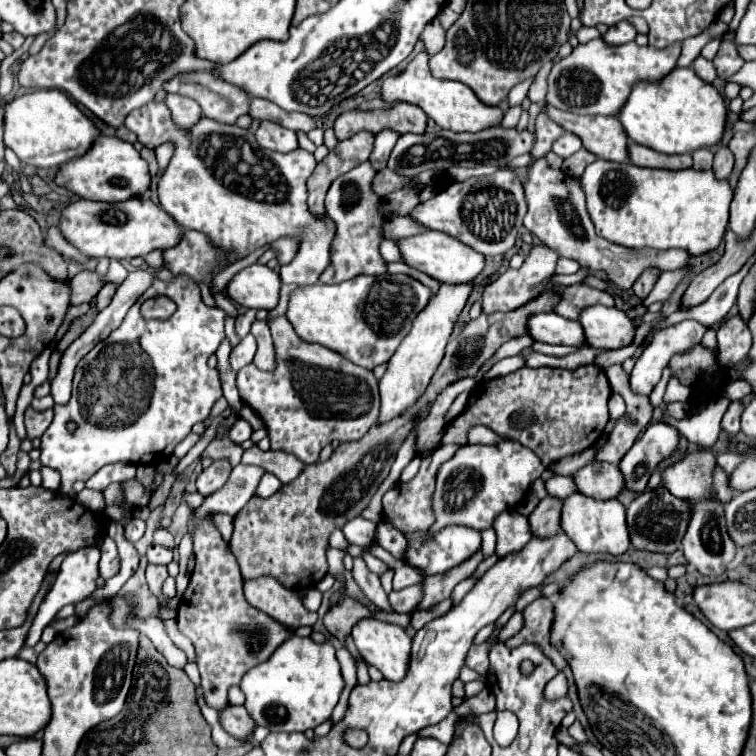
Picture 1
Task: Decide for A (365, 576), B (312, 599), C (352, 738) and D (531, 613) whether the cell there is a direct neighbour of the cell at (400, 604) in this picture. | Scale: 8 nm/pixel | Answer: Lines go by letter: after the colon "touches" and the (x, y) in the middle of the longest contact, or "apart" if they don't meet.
A: touches (389, 602)
B: apart
C: apart
D: apart

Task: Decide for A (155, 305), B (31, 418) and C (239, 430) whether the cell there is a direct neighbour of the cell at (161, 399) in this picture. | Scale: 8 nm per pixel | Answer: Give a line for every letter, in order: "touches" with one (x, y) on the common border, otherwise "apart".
A: touches (153, 297)
B: touches (50, 423)
C: apart

